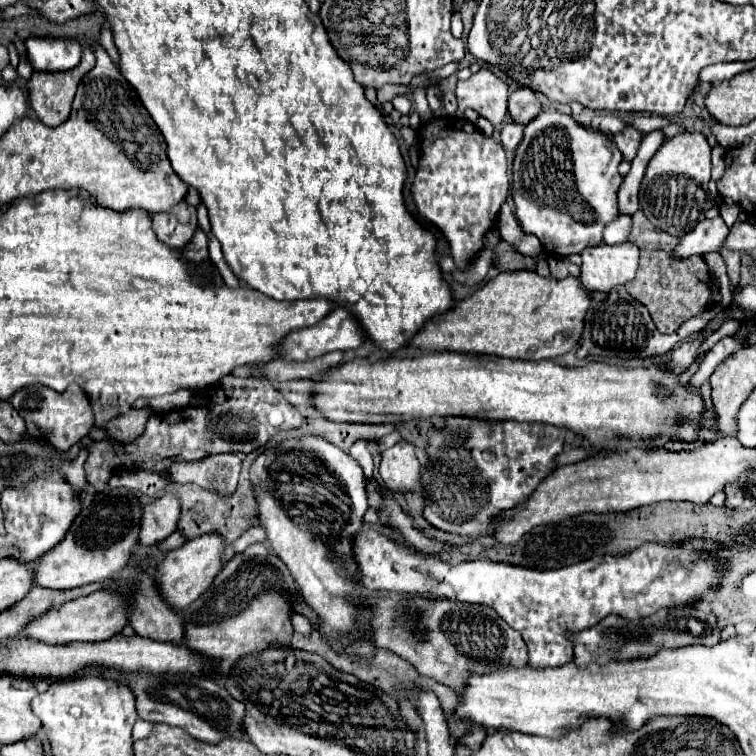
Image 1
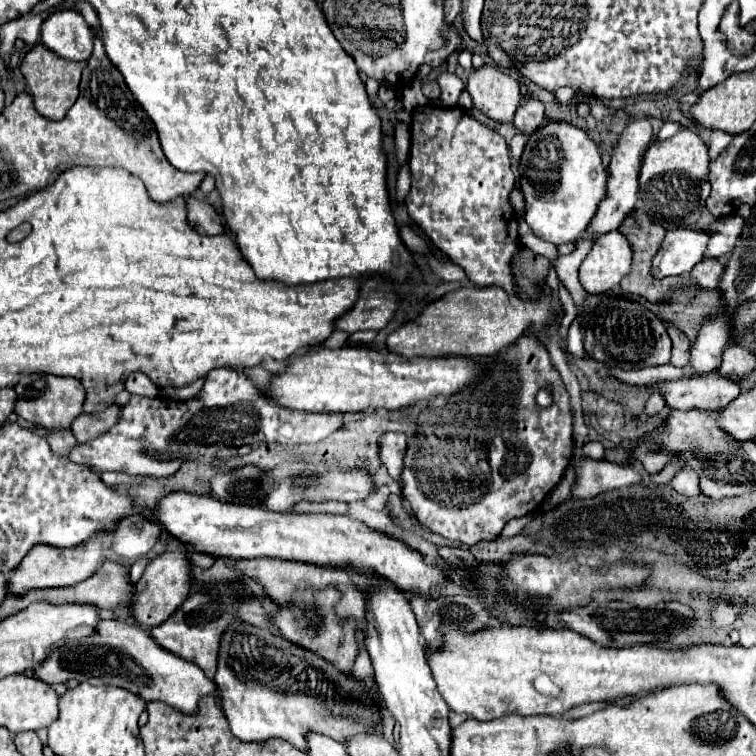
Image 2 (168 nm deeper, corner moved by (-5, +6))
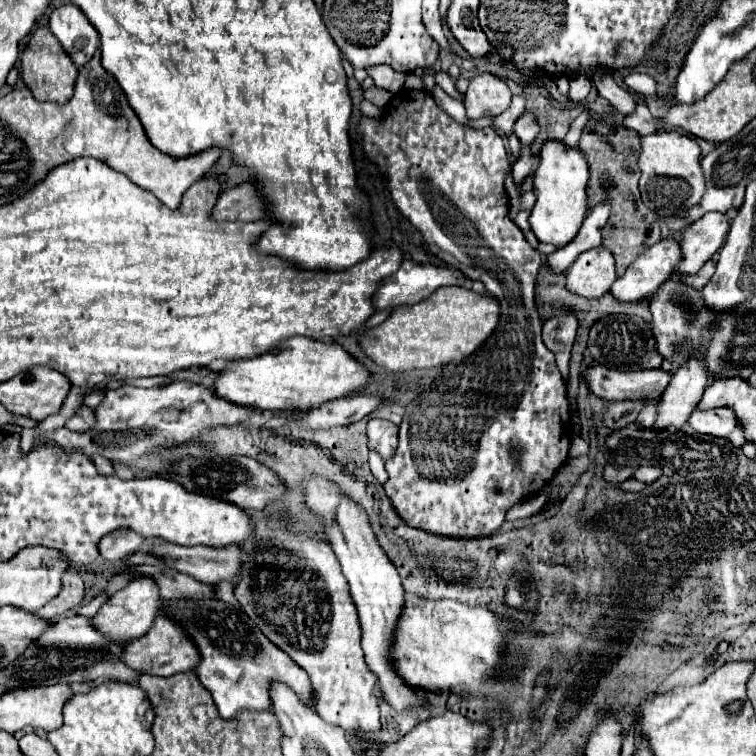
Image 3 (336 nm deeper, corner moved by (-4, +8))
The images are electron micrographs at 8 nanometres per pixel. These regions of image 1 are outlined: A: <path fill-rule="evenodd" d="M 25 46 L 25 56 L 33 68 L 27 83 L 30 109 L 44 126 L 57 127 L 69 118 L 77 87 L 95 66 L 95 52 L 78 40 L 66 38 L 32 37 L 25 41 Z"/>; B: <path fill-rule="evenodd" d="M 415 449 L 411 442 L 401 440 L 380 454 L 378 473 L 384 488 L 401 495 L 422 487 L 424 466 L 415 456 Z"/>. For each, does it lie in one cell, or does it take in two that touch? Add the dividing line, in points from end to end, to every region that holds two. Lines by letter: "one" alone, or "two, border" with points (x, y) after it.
A: two, border (84, 46), (79, 61), (68, 70), (33, 71)
B: one

